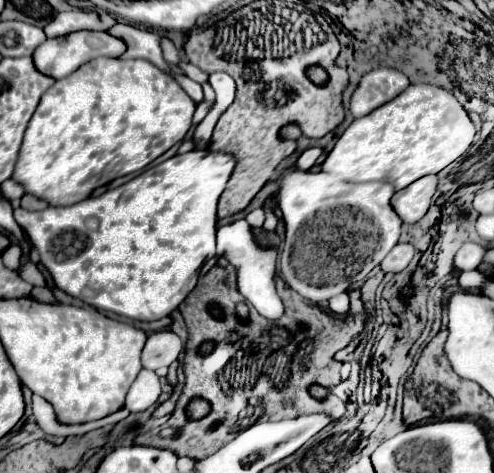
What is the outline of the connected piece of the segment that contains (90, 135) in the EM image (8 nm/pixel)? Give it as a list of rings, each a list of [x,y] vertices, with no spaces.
[[[97,57],[79,67],[69,77],[63,77],[47,89],[39,101],[31,125],[27,127],[27,139],[23,137],[23,149],[19,165],[15,169],[15,181],[19,181],[27,193],[49,201],[55,207],[77,203],[101,185],[111,183],[117,177],[143,171],[157,157],[181,143],[193,127],[195,101],[163,71],[143,59],[111,59]]]

